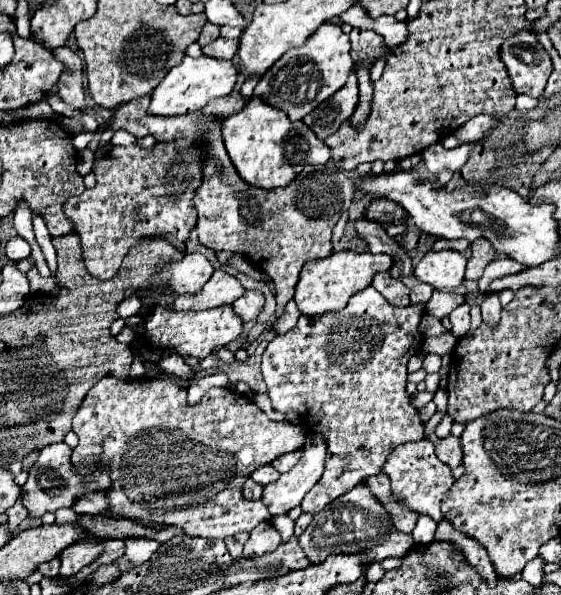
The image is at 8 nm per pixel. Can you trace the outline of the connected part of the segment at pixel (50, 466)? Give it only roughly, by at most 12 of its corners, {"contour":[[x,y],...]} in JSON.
{"contour":[[65,442],[39,452],[21,490],[31,516],[107,492],[109,472],[83,482]]}

